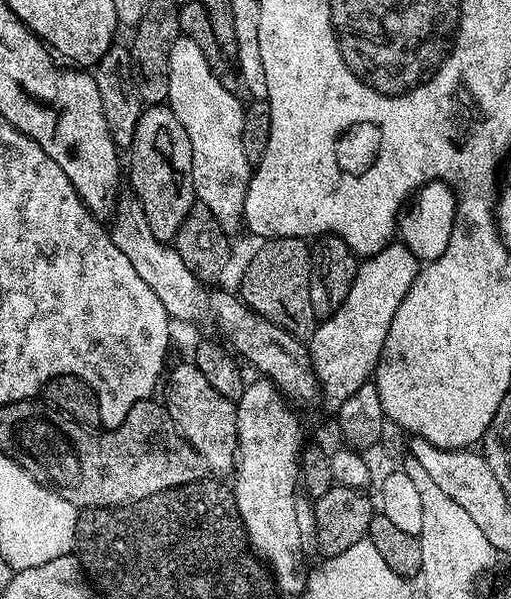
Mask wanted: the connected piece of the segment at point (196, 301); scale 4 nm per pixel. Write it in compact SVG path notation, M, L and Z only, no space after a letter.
M136 196L128 197L118 197L117 213L111 219L111 237L115 248L119 248L119 252L131 260L131 268L139 272L143 284L147 284L147 288L159 296L170 319L177 321L178 318L181 322L201 322L205 317L208 319L211 314L210 291L205 291L208 289L190 272L187 264L183 264L177 249L152 235L139 199Z

